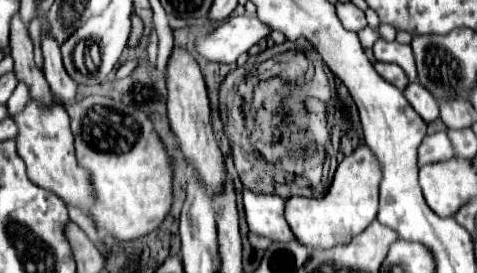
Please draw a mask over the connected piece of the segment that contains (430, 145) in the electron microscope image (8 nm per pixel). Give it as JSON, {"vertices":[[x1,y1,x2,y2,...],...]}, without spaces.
{"vertices":[[445,131,427,135,419,147,419,165,431,163,431,161,447,161,453,157,457,157,457,155,455,155,451,139,447,137]]}

